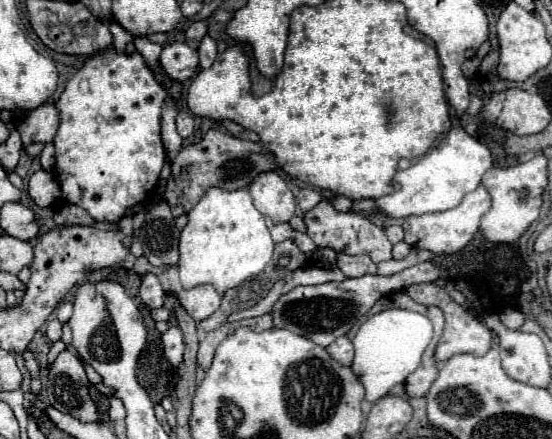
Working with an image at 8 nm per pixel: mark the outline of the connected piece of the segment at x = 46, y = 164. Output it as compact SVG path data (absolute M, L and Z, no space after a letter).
M47 143L47 145L43 147L43 151L41 151L41 165L43 165L43 169L45 169L45 171L51 171L51 169L53 169L53 165L55 165L53 145L51 145L51 143Z

